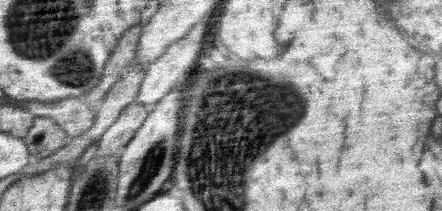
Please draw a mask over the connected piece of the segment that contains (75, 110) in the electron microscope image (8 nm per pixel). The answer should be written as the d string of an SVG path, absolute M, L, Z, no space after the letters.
M65 98L57 102L29 102L21 101L19 107L31 112L34 117L46 116L51 118L65 131L68 139L80 136L93 125L95 112L78 98Z

